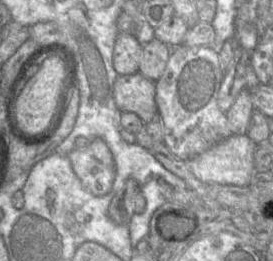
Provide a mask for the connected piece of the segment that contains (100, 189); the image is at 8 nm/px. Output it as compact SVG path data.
M95 138L87 148L73 149L67 156L75 174L88 192L94 196L104 196L111 192L116 165L103 139Z

